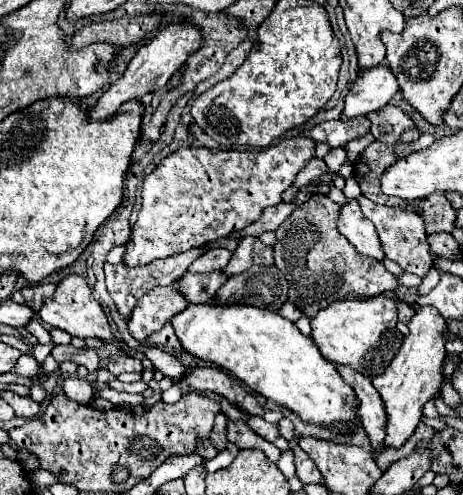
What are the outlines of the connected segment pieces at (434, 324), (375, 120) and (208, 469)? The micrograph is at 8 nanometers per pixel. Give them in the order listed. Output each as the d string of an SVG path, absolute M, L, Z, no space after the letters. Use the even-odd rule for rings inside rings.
M420 307L414 317L408 321L410 333L404 337L404 343L386 371L372 379L376 391L380 393L386 409L386 437L382 441L382 449L400 449L410 435L416 431L424 403L440 391L442 383L442 361L446 357L442 333L446 331L446 323L442 315L434 307Z
M386 105L380 111L372 111L366 117L372 121L370 133L376 141L382 143L396 143L402 131L412 127L412 119L400 107L394 105Z
M228 445L224 451L220 451L214 459L210 459L206 465L204 465L204 473L212 473L212 471L218 471L218 469L224 469L228 467L232 461L234 461L234 455L238 455L238 447L236 445Z

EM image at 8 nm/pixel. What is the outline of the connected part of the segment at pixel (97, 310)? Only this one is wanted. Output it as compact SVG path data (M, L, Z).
M68 275L64 281L60 281L54 297L50 297L50 299L44 301L44 307L38 311L38 317L42 317L44 323L48 323L48 325L52 325L56 329L62 329L66 333L70 333L72 337L82 337L82 339L96 337L96 339L102 339L106 343L116 345L124 353L136 353L124 341L116 339L116 335L112 331L112 325L110 325L110 321L108 321L102 305L92 295L90 285L80 275Z

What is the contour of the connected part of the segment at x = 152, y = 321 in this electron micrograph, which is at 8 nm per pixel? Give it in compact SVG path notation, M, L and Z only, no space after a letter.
M174 283L172 287L154 287L138 299L128 319L130 335L138 341L144 341L154 331L162 329L164 323L170 321L172 315L184 309L186 305L188 301L178 291L178 283Z

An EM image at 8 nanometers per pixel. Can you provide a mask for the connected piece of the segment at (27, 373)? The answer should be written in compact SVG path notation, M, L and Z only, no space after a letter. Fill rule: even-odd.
M22 355L16 363L16 373L20 377L36 377L40 373L40 365L32 355Z

